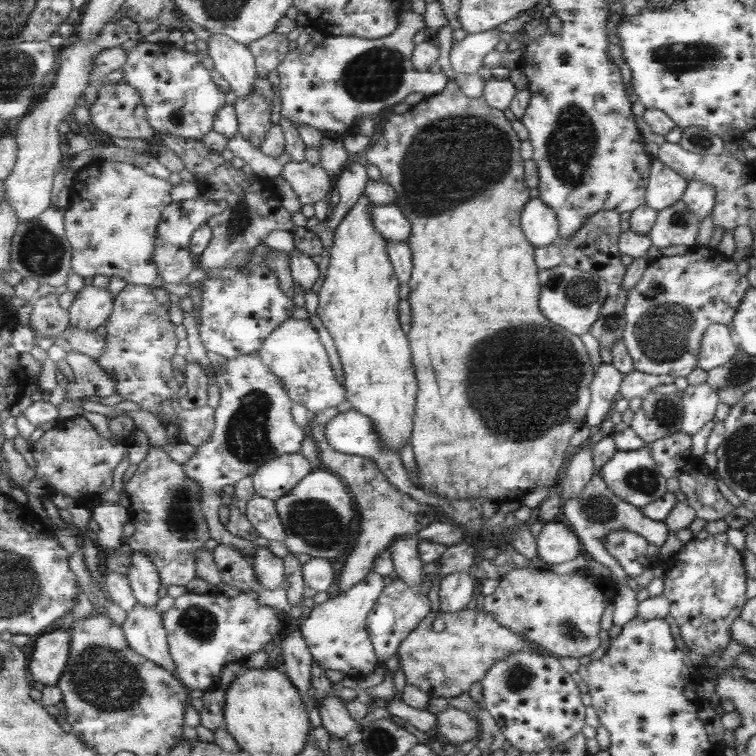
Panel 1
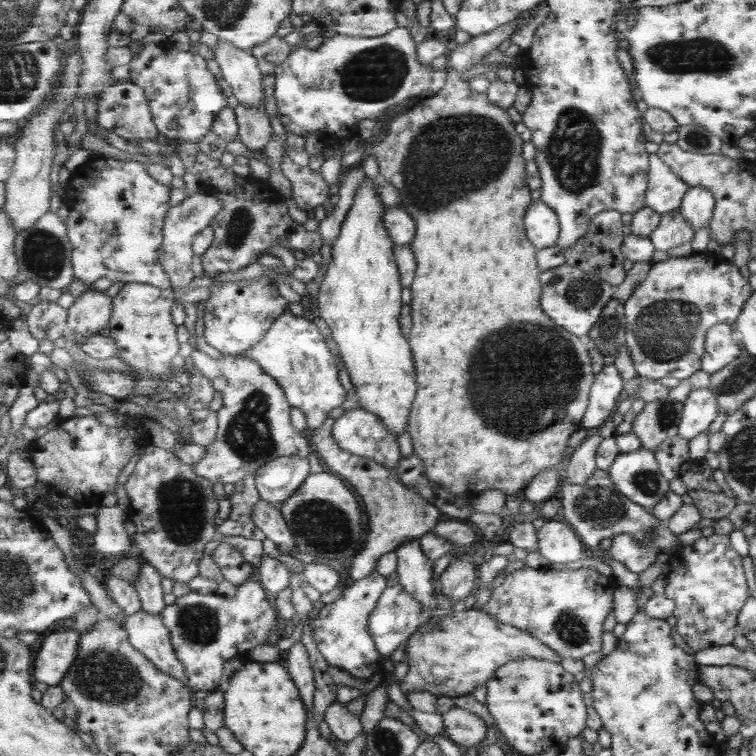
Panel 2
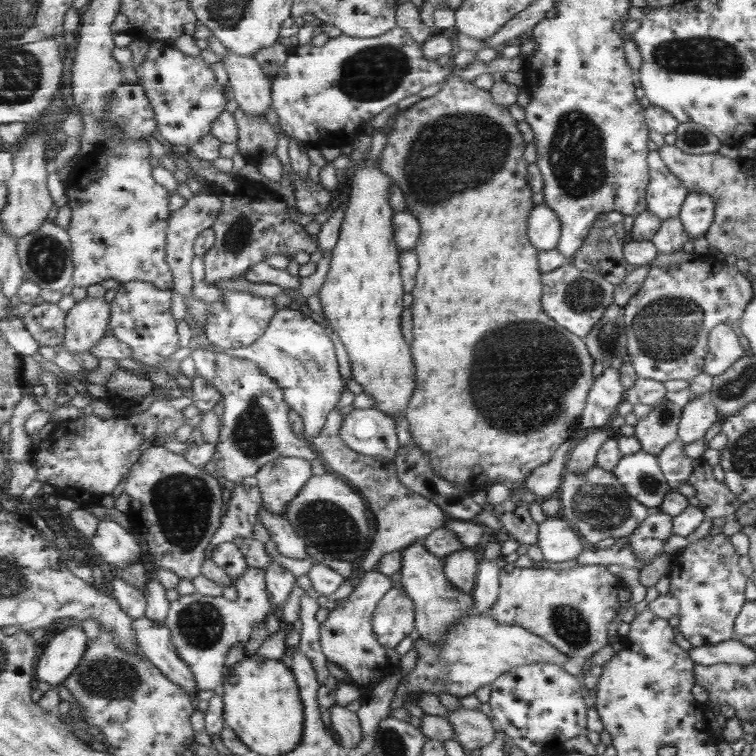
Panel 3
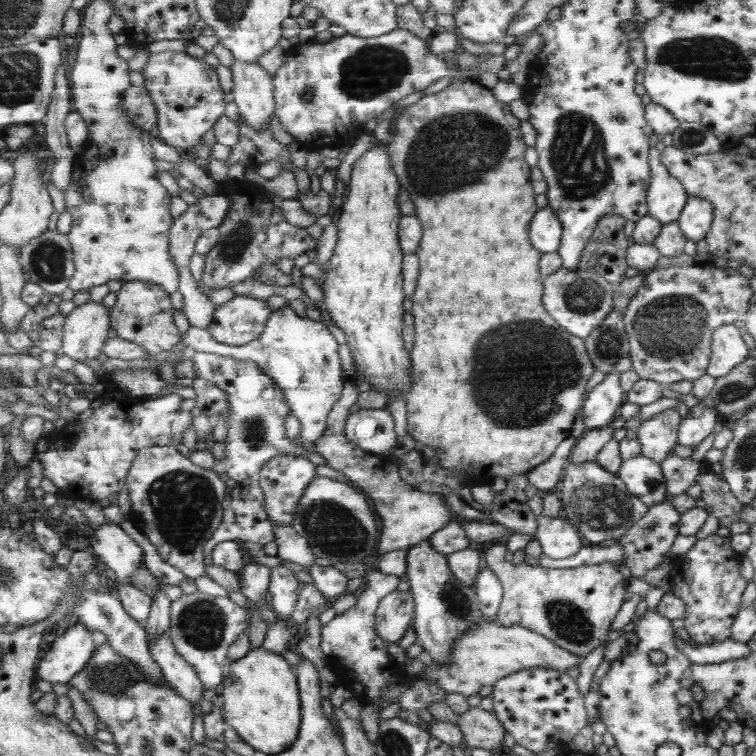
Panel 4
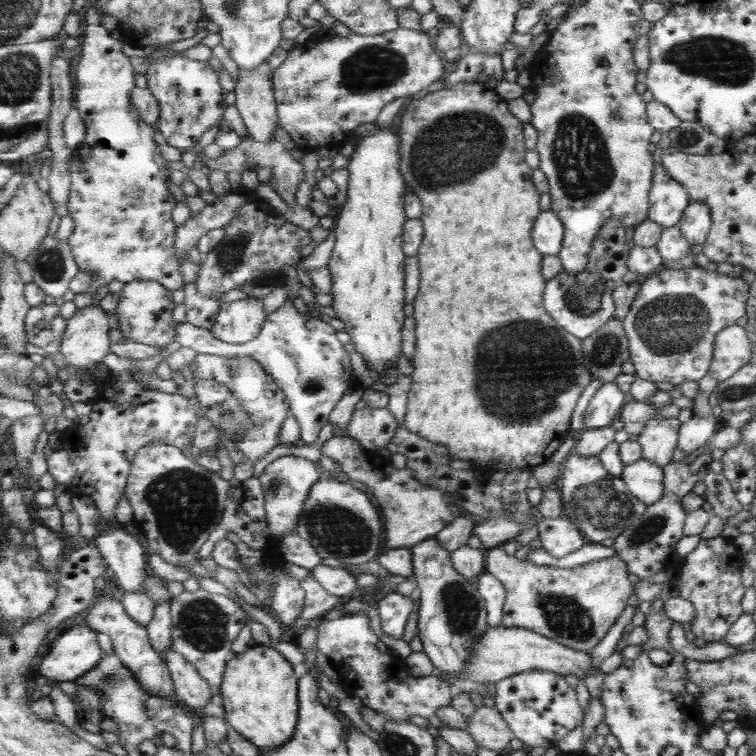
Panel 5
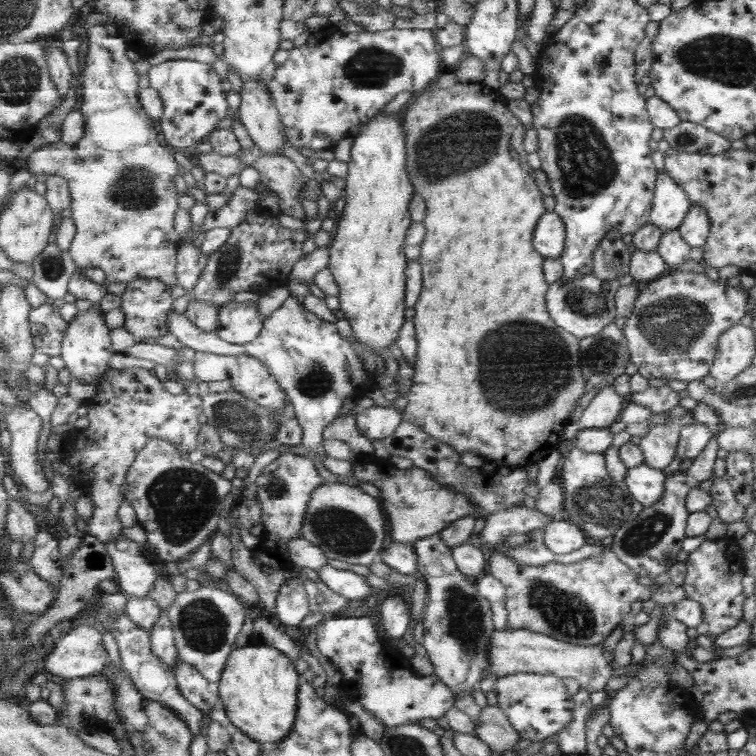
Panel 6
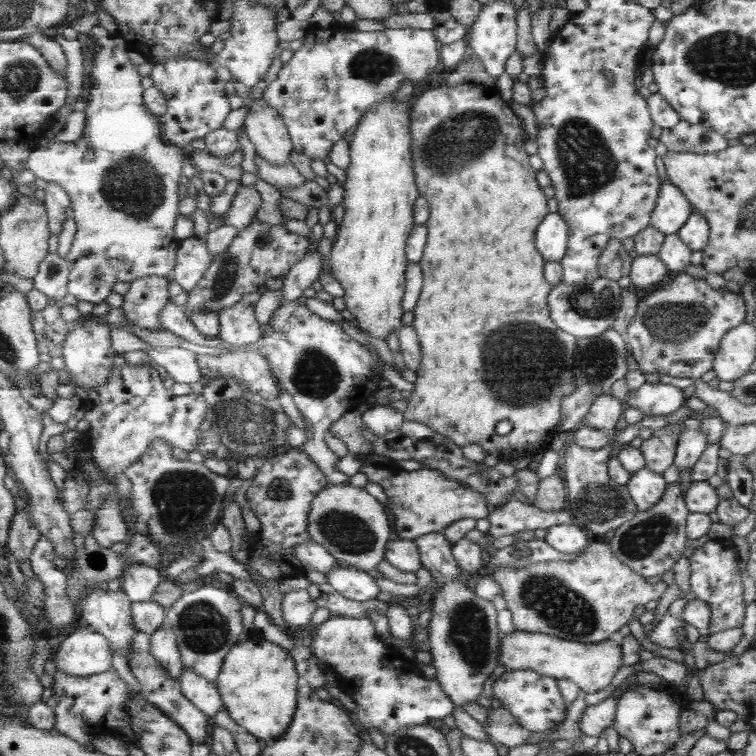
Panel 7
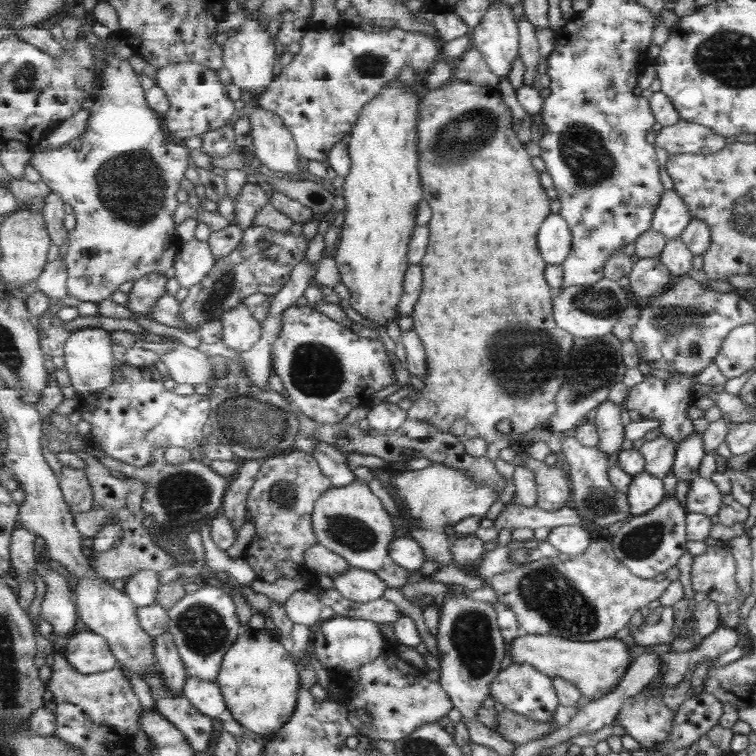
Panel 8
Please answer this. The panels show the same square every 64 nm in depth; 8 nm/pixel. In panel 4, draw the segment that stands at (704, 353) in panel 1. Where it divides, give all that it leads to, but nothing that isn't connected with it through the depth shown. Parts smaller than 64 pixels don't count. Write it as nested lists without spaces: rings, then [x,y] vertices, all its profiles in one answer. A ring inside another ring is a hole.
[[[723,325],[717,334],[713,334],[713,358],[708,359],[708,375],[721,378],[752,354],[741,338],[741,329],[734,325]]]

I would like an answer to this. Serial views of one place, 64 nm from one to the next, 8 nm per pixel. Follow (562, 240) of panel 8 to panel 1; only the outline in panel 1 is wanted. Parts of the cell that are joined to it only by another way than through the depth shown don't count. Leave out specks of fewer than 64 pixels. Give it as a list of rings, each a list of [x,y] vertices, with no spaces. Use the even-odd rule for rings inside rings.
[[[536,198],[529,200],[522,215],[525,236],[536,246],[551,246],[560,239],[560,223],[555,210]]]

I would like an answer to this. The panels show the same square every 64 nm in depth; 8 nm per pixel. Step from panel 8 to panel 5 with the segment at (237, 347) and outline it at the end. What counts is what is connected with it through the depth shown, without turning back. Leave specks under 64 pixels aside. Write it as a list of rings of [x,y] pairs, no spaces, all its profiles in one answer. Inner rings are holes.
[[[247,297],[222,303],[213,324],[214,335],[231,344],[245,344],[255,340],[268,320],[264,300]]]

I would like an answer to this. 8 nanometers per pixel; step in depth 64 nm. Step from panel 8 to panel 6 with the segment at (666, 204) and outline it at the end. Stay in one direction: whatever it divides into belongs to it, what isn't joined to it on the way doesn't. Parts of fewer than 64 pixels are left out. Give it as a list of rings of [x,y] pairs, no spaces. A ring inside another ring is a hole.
[[[663,171],[657,177],[656,197],[653,200],[650,223],[662,233],[678,228],[692,204],[681,186],[677,186]]]

